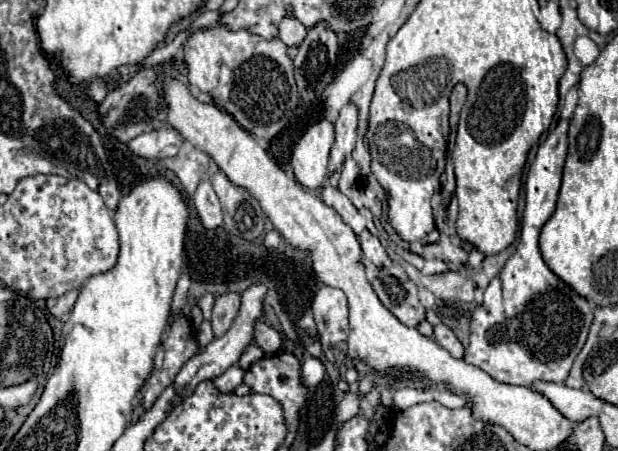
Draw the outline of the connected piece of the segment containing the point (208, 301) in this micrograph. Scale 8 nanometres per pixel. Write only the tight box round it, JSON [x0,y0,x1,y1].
[198,294,215,320]

